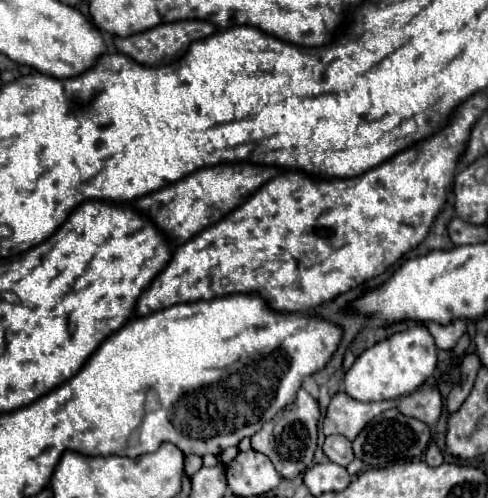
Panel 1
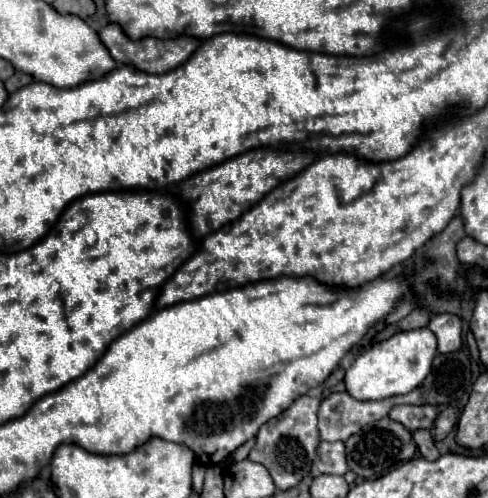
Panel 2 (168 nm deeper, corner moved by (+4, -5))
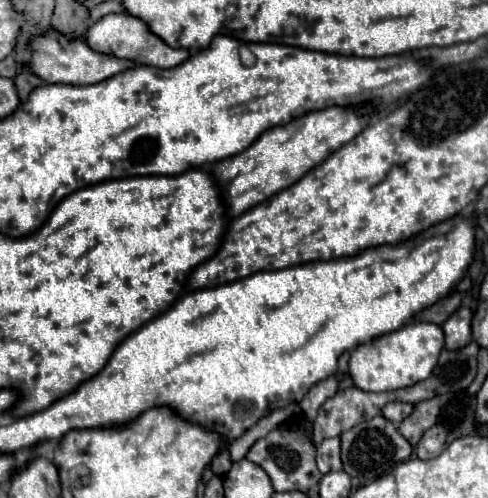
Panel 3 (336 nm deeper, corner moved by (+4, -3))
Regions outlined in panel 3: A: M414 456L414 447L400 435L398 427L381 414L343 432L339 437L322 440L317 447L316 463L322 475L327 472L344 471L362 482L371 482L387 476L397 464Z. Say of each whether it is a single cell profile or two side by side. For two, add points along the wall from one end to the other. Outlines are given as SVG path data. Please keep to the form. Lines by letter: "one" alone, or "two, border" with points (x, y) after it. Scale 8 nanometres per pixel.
A: two, border (339, 437), (340, 461), (343, 470)

